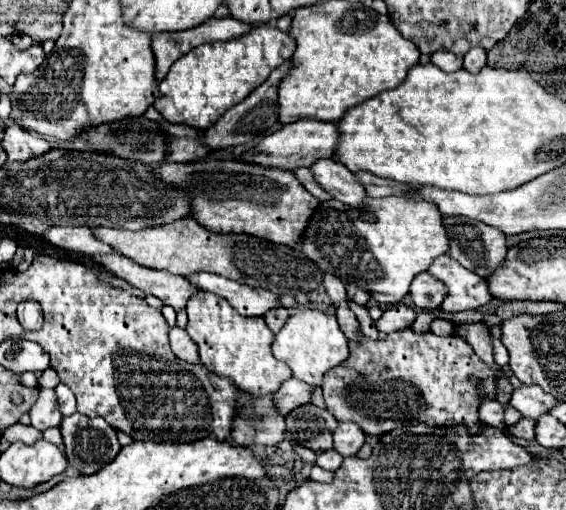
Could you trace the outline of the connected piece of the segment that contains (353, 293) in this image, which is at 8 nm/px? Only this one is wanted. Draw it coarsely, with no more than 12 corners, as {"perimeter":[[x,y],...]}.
{"perimeter":[[347,288],[347,298],[367,306],[371,296],[359,288]]}

